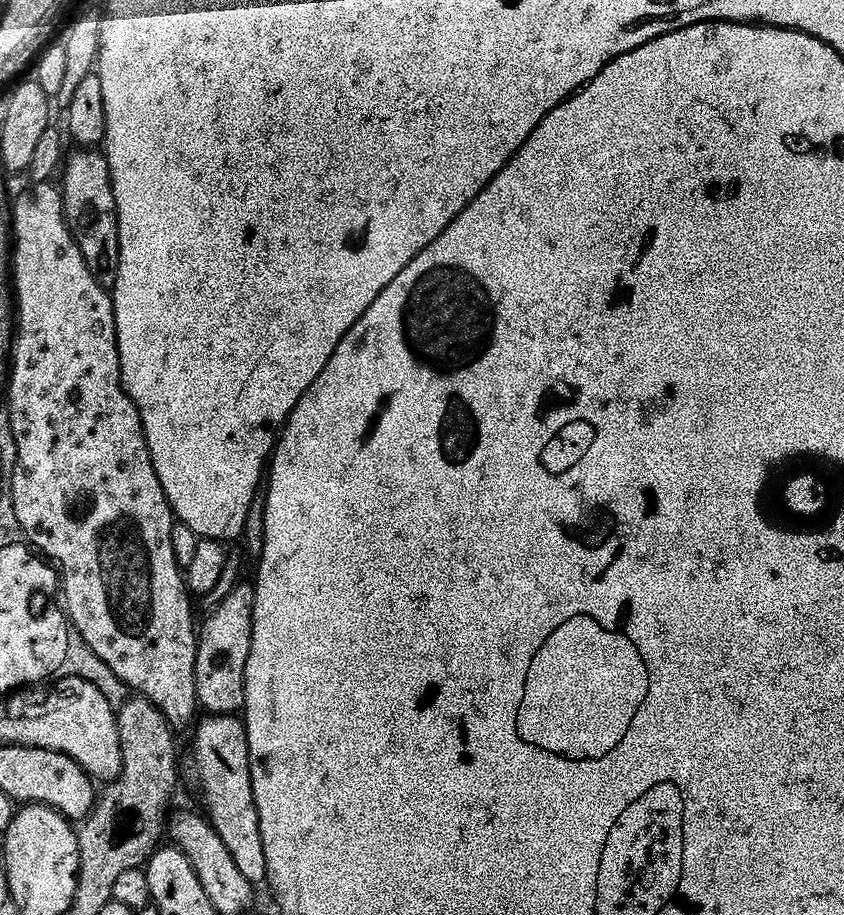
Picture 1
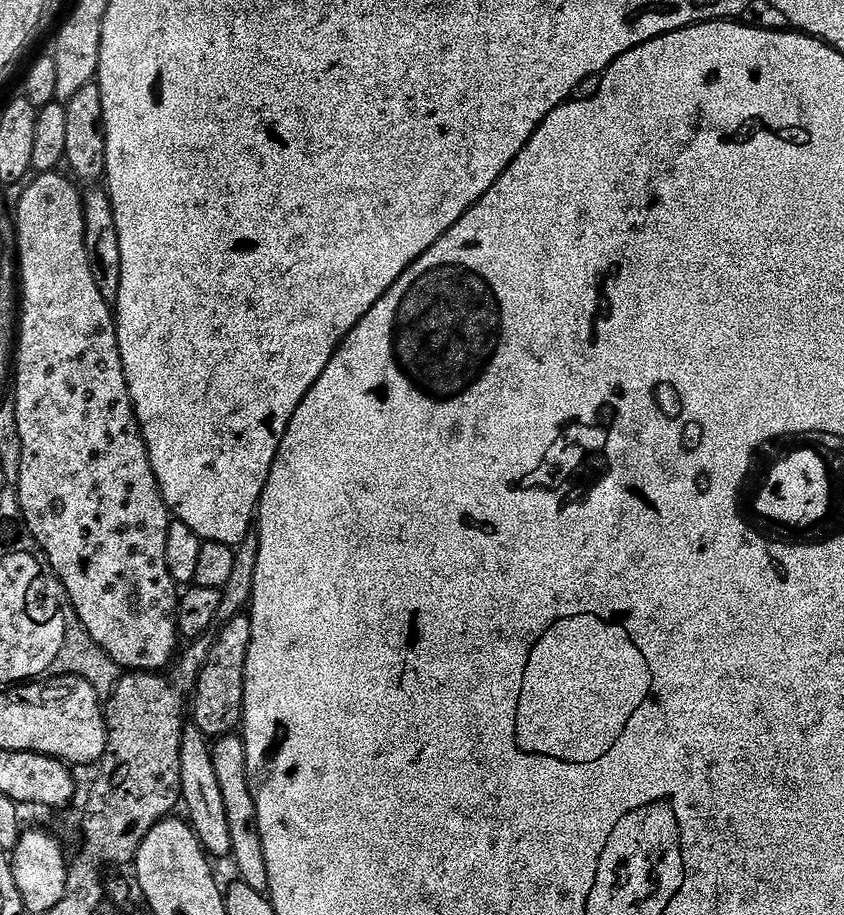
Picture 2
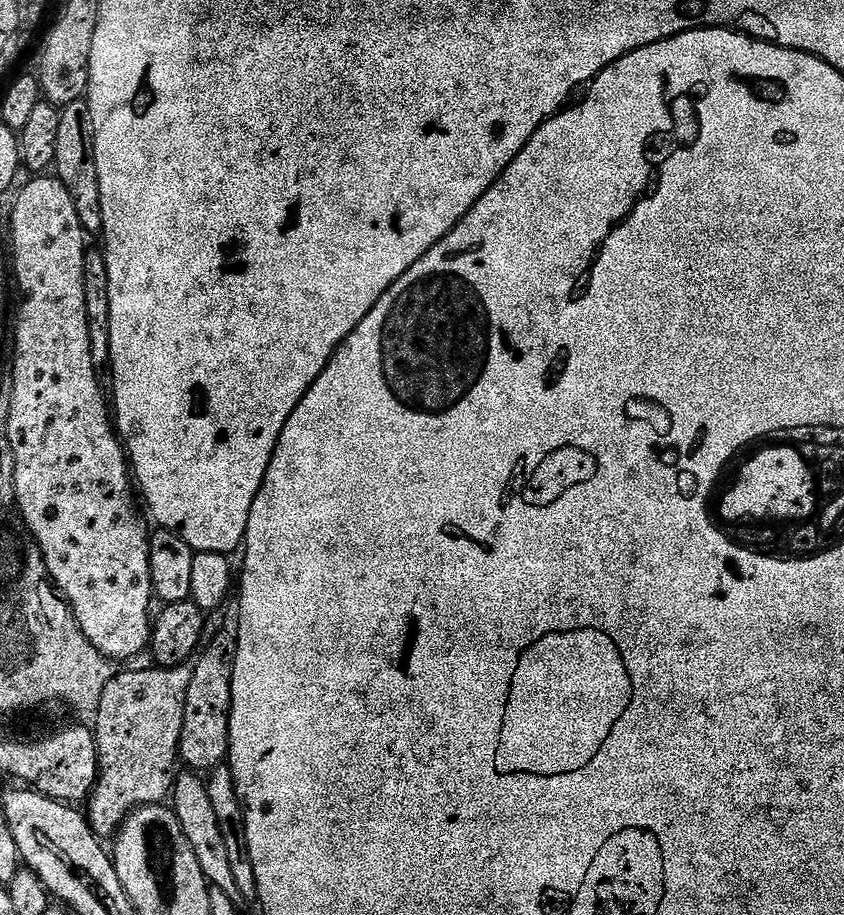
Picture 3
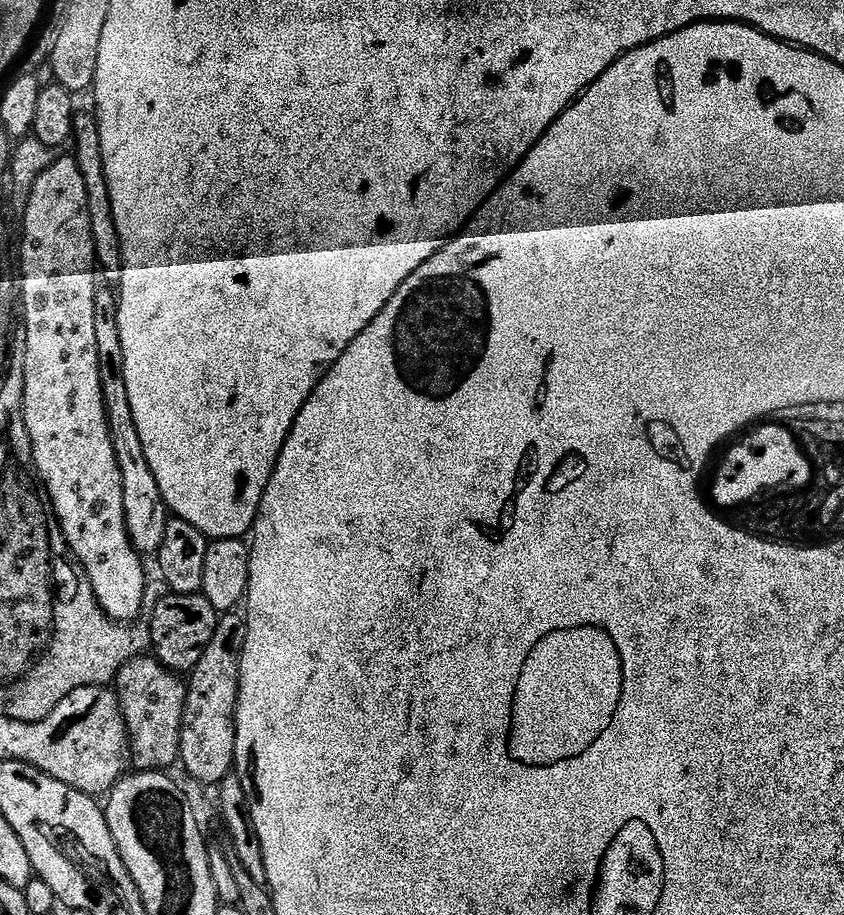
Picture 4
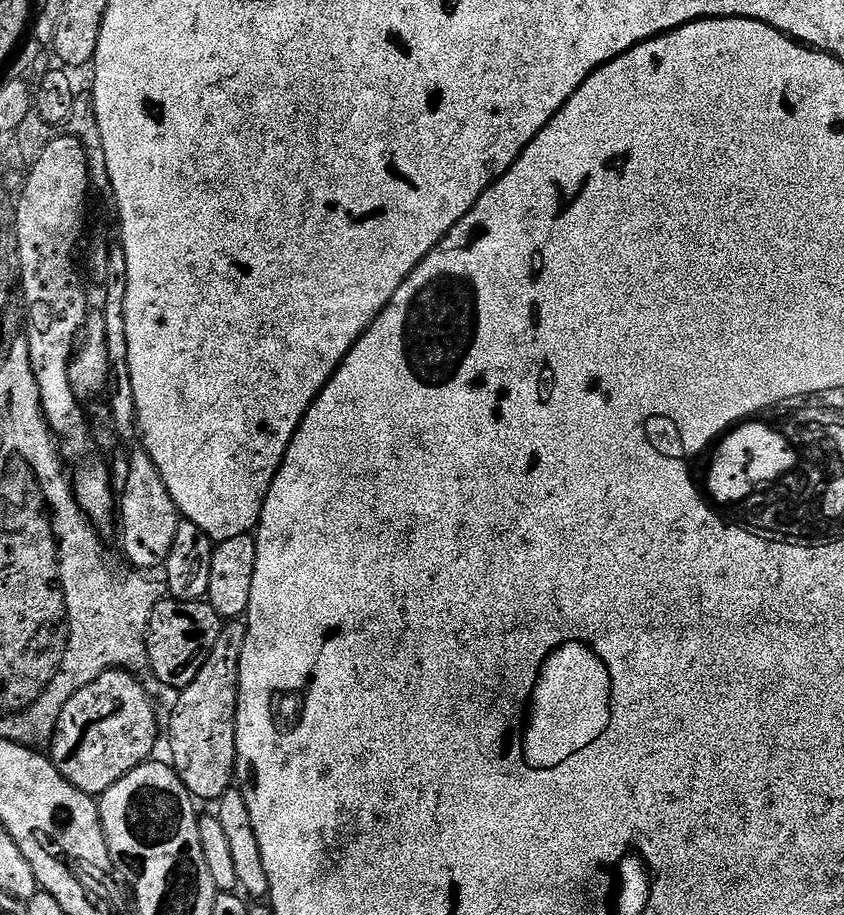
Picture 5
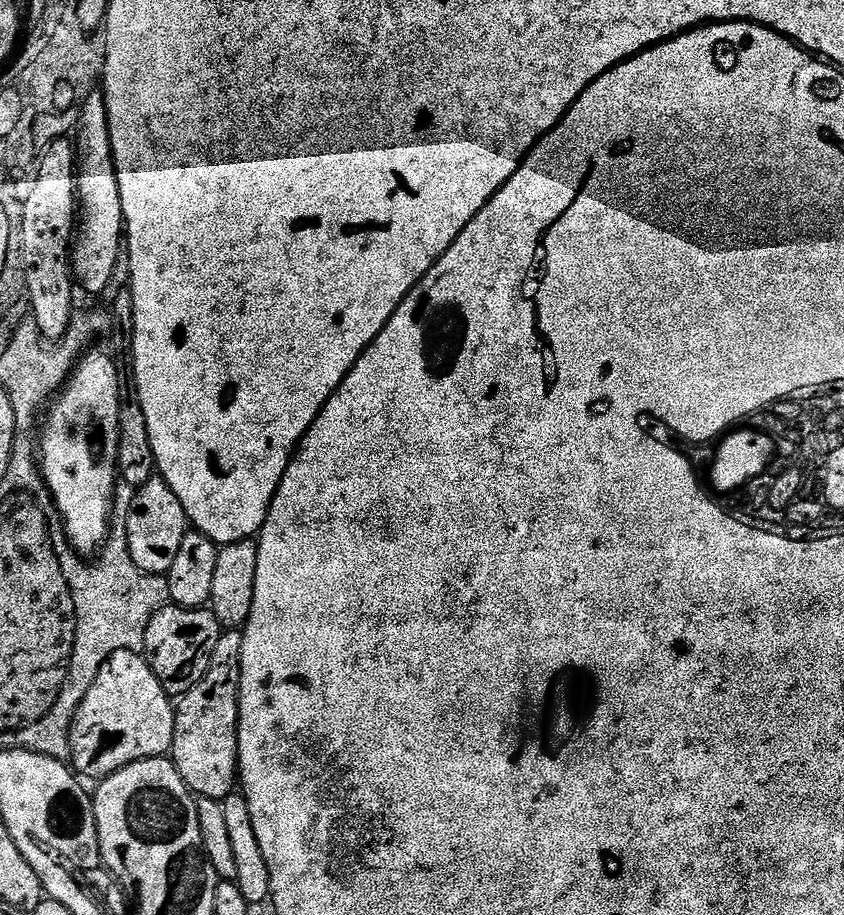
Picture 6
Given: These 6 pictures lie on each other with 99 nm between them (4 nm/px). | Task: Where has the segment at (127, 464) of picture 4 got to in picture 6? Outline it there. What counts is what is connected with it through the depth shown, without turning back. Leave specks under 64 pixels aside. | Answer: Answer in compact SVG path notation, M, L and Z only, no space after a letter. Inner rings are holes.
M152 477L150 482L134 493L131 508L126 514L127 542L129 554L141 573L151 576L167 575L174 564L182 539L189 529L189 523L182 504L164 479Z

